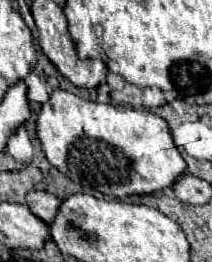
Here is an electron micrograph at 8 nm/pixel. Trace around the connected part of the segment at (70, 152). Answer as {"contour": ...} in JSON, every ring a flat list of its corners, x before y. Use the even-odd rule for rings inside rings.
{"contour":[[55,90,43,104,37,118,37,136,41,140,47,160,69,180,85,188,93,188,101,194,123,198,133,194,155,194,163,188,171,188,179,176,187,170,183,156,173,144,169,124,149,110,133,110,127,106,99,104,83,100,71,92]]}

